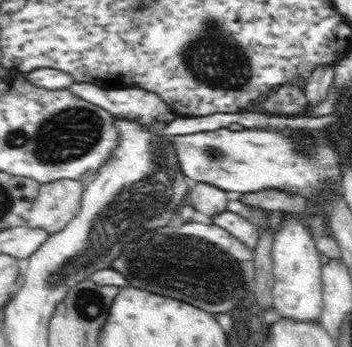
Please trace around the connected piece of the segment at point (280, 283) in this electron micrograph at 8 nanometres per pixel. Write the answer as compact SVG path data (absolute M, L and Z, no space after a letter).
M287 219L283 226L279 226L272 245L272 273L275 276L272 292L274 310L279 313L283 320L292 320L299 324L310 324L311 321L320 321L324 309L324 302L322 301L323 262L324 257L317 251L314 241L311 241L311 236L297 224L297 221Z

